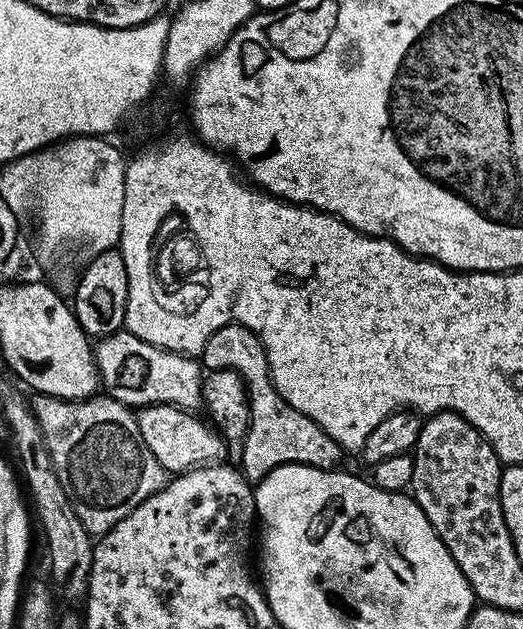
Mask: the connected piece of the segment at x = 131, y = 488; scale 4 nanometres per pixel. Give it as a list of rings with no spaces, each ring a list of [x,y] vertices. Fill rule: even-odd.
[[[37,395],[31,406],[54,471],[75,507],[75,515],[83,519],[83,527],[90,535],[109,532],[141,501],[165,486],[165,469],[145,446],[130,406],[108,395],[94,395],[83,401]]]

